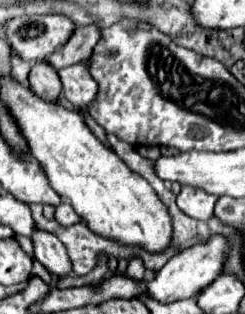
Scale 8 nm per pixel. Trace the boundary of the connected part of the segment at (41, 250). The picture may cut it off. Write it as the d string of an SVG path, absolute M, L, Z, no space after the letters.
M34 226L32 244L34 244L34 256L58 278L62 278L64 274L68 274L72 270L72 264L68 260L64 244L48 230Z

